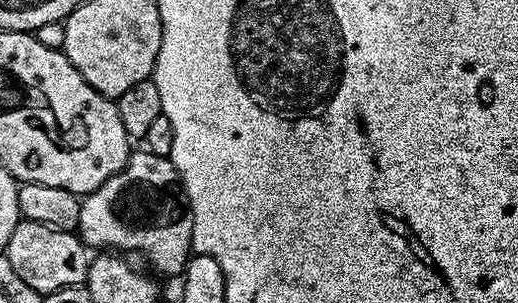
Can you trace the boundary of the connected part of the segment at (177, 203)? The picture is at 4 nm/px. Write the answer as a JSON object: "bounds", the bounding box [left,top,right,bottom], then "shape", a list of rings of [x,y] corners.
{"bounds":[78,151,193,278],"shape":[[[147,151],[139,152],[133,152],[129,156],[126,167],[122,167],[118,175],[106,179],[102,187],[81,200],[78,236],[89,250],[119,251],[124,255],[141,253],[157,269],[157,274],[165,273],[168,277],[179,278],[188,266],[189,257],[193,256],[192,214],[186,208],[184,187],[171,157],[159,157]]]}

